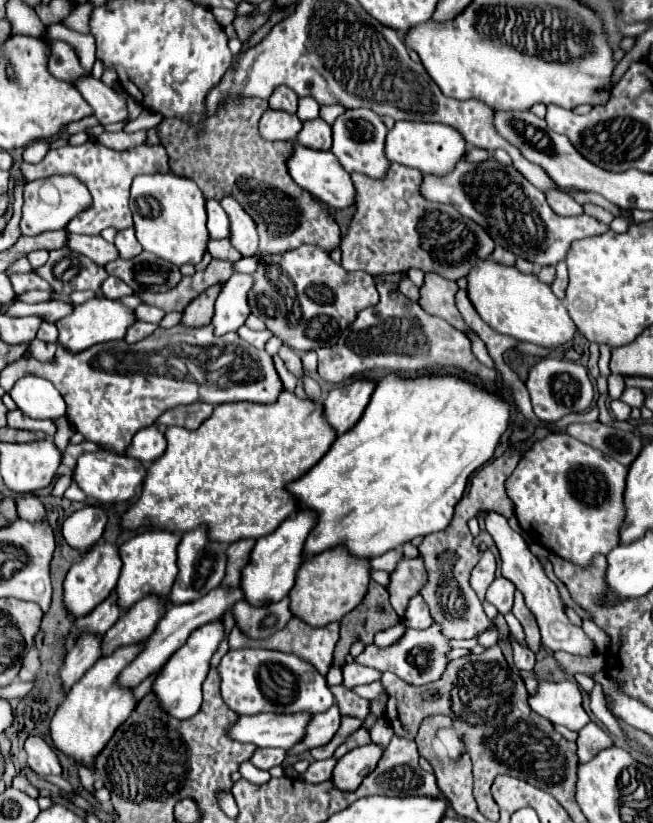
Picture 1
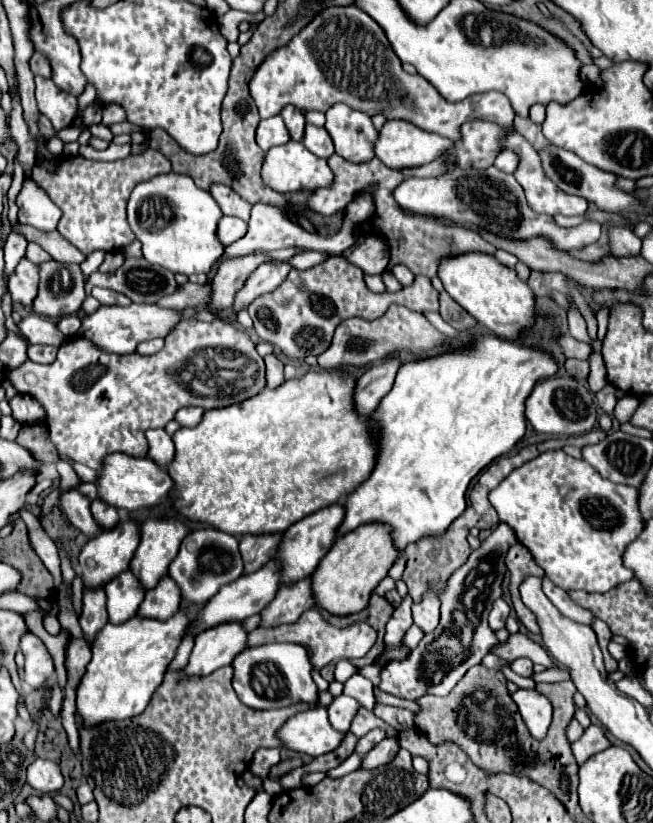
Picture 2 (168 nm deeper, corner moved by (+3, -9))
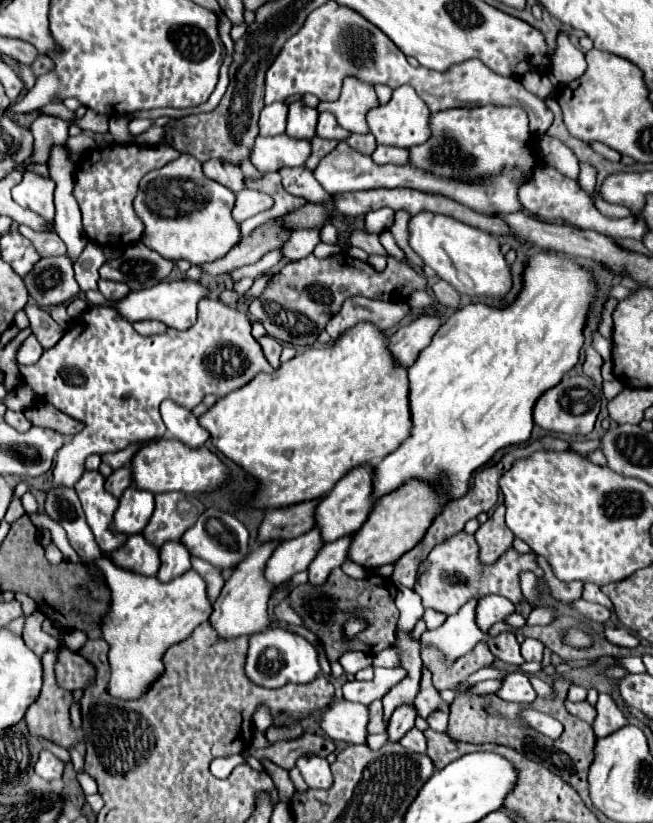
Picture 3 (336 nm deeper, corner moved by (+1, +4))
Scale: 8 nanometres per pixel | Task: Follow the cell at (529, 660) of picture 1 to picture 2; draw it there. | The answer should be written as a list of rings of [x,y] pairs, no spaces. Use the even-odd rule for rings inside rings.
[[[516,659],[512,665],[512,671],[522,675],[522,677],[532,677],[534,671],[532,671],[532,661],[530,659]]]

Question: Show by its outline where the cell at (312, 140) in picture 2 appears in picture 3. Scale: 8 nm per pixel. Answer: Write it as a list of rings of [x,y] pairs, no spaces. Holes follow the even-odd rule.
[[[322,112],[318,118],[318,136],[332,140],[346,140],[350,132],[340,128],[340,124],[336,124],[336,116],[332,116],[330,112]]]

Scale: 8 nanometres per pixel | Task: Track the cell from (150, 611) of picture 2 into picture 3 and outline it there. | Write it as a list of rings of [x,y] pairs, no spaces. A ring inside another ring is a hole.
[[[168,542],[160,548],[160,570],[158,570],[158,578],[162,582],[168,582],[176,576],[182,576],[184,572],[188,572],[190,566],[190,552],[188,548],[184,548],[184,544],[178,542]]]

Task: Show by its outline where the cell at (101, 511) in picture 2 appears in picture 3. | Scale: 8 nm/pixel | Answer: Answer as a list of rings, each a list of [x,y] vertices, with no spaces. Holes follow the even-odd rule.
[[[122,466],[118,470],[112,472],[112,476],[106,480],[106,490],[110,490],[110,494],[114,494],[116,498],[122,496],[122,492],[130,486],[130,472],[128,466]]]

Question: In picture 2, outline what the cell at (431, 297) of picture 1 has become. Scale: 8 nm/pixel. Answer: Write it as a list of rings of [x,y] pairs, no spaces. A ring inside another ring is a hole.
[[[328,257],[324,263],[306,271],[292,269],[274,291],[254,299],[248,313],[254,321],[254,331],[262,341],[276,345],[290,359],[320,355],[330,347],[334,329],[348,317],[378,319],[390,303],[406,305],[412,311],[438,311],[438,291],[428,277],[416,277],[410,287],[398,293],[372,293],[364,283],[364,271],[344,257]]]

